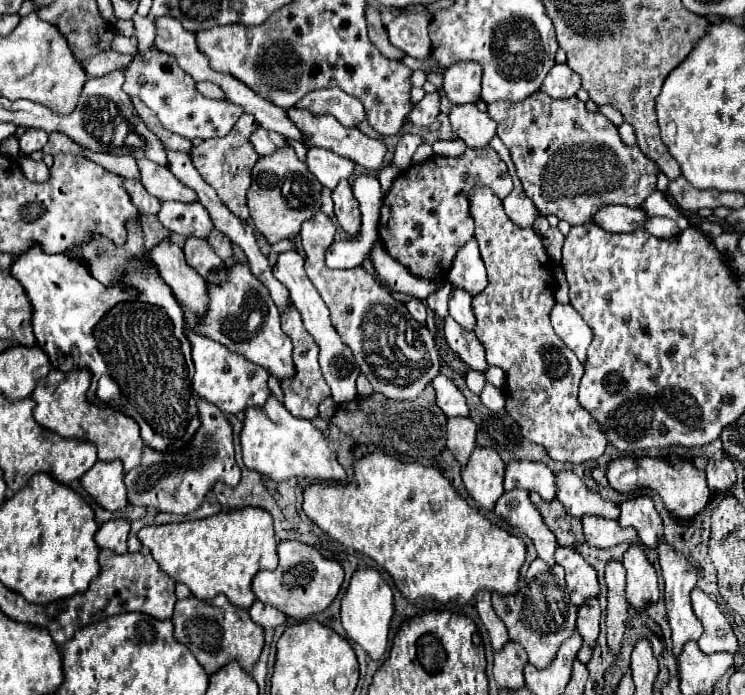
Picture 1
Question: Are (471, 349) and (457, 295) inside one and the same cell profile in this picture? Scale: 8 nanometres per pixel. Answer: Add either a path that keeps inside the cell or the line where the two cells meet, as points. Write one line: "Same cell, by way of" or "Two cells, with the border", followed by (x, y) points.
Two cells, with the border (449, 317), (453, 318), (455, 322), (458, 322), (461, 325), (461, 328), (465, 330), (465, 332), (475, 332)

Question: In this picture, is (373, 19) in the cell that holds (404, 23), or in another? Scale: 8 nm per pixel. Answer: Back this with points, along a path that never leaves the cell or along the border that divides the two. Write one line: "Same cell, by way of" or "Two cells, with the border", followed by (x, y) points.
Two cells, with the border (385, 25), (391, 44), (399, 48), (400, 51), (406, 52), (406, 56)

